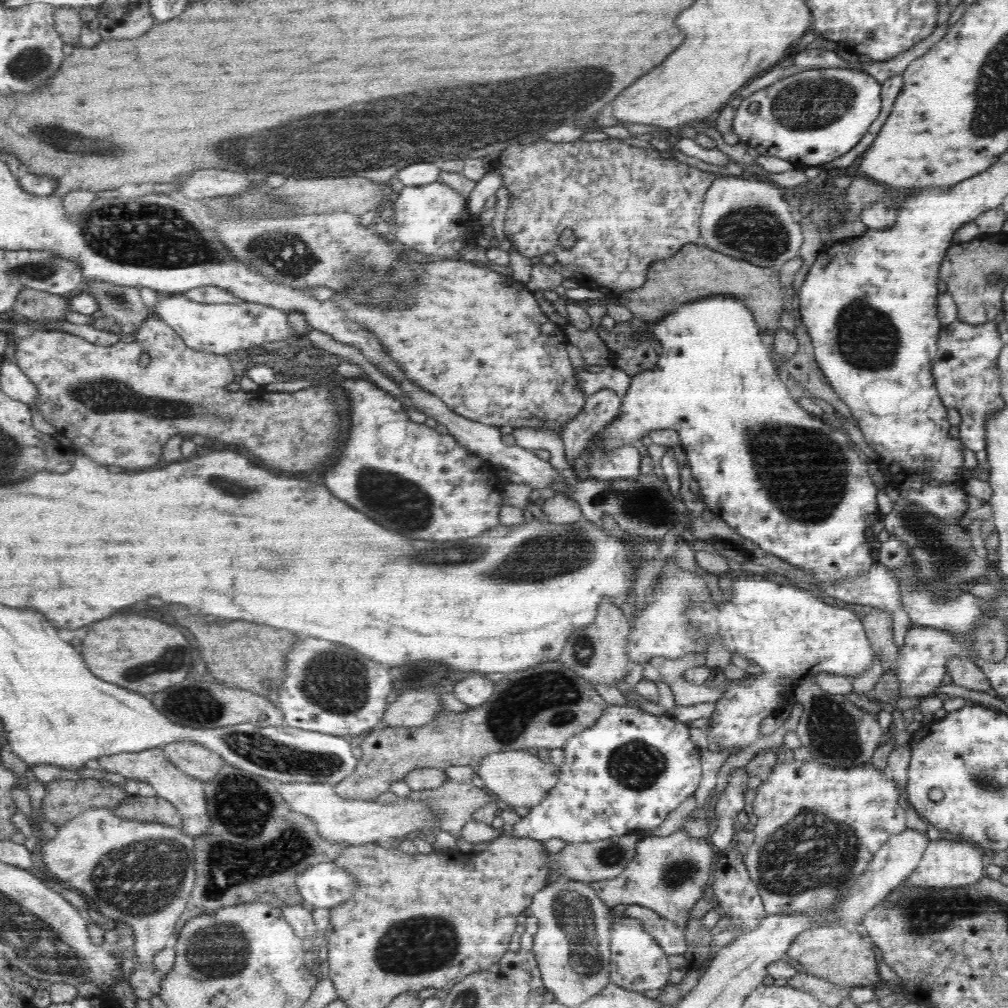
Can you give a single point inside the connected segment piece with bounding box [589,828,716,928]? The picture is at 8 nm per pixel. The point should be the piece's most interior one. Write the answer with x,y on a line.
668,874

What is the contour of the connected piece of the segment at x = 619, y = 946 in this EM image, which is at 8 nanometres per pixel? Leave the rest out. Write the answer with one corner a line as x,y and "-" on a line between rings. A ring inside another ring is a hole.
616,916
613,926
610,926
610,952
609,962
611,982
620,988
632,992
644,990
658,990
669,983
670,964
668,955
660,945
642,927
639,920

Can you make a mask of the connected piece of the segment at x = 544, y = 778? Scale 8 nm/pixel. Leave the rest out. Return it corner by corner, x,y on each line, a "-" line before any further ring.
526,749
508,752
496,752
489,755
477,768
476,773
484,781
484,788
510,806
533,807
556,786
559,779
559,767
545,764
539,756
533,756

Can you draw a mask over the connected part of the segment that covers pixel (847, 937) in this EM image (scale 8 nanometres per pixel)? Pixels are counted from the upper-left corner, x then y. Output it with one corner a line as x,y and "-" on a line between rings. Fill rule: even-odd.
825,925
814,930
804,930
788,946
786,956
804,966
804,972
815,974
840,987
877,987
880,982
872,943
867,942
855,929

